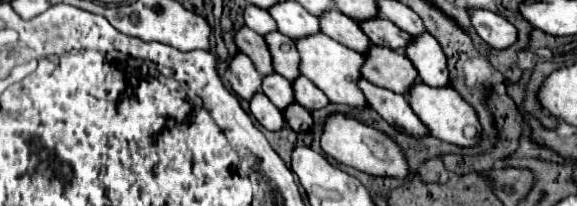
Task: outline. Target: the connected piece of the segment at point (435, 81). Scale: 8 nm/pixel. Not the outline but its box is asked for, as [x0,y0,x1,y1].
[405,33,449,87]

